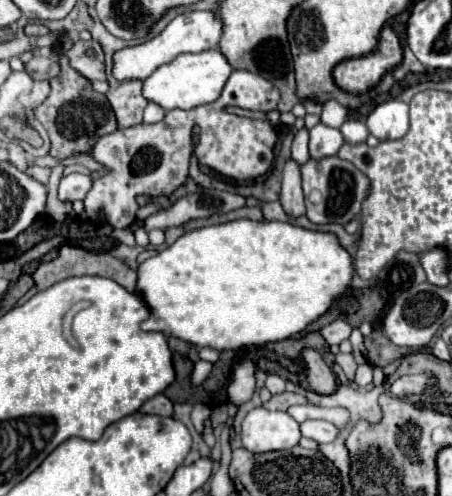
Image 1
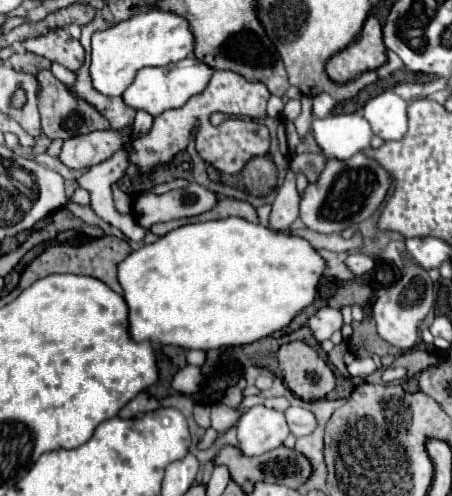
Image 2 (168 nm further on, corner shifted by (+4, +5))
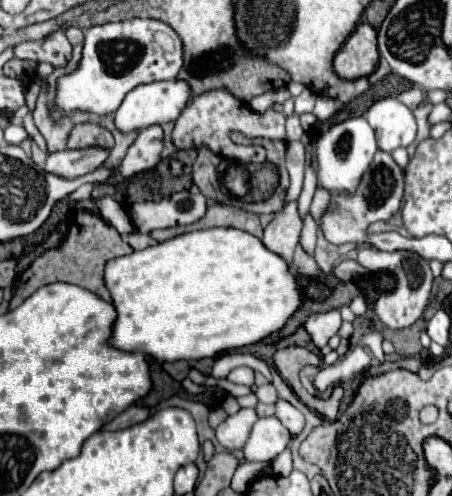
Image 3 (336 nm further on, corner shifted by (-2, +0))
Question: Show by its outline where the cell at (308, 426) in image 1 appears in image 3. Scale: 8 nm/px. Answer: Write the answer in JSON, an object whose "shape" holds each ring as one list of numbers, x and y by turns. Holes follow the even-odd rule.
{"shape":[[278,398,276,402,276,418,288,428,292,436,296,436,304,428,304,416,300,410,296,410,290,402]]}

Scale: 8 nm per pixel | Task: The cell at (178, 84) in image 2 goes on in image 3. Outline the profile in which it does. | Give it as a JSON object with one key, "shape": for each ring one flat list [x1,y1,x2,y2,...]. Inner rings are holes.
{"shape":[[166,80,166,82,152,82,152,84,136,86,132,92,126,94,124,102,114,112,114,126,122,134,128,134,134,130,144,130,154,124,172,122,180,116,180,112,186,108,190,98,192,98,190,86,186,86,186,82,182,82,182,80]]}

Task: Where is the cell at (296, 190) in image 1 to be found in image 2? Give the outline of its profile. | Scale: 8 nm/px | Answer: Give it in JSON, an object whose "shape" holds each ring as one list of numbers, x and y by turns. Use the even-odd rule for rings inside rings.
{"shape":[[288,169,284,185,278,189,278,195,272,203,270,227,276,231,286,231,298,219,298,203,300,203,300,195,296,189,296,177,294,171]]}

